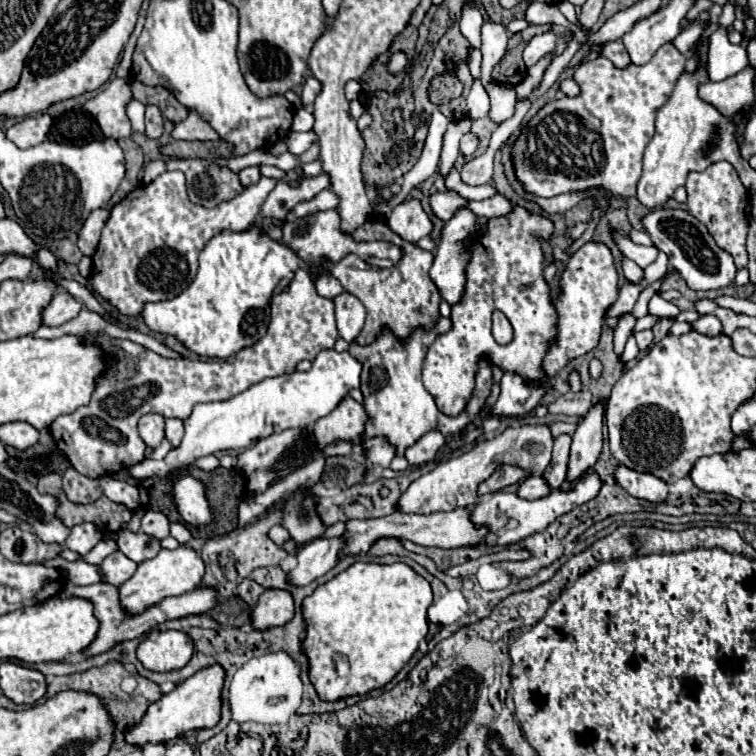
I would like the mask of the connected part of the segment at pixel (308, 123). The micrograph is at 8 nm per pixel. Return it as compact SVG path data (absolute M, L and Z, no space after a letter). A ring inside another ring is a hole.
M305 108L297 110L291 130L295 130L295 132L309 132L311 128L313 128L313 114L309 110L305 110Z

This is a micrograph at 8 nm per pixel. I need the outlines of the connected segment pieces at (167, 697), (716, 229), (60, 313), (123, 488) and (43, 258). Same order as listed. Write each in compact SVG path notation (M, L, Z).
M219 664L203 668L195 672L195 676L187 678L179 684L173 692L163 694L157 702L147 708L141 724L127 732L127 742L135 746L143 746L149 742L167 742L173 738L183 736L185 732L199 730L199 728L213 728L221 720L221 692L225 684L225 672Z
M717 162L711 164L703 172L691 172L687 178L687 210L693 214L699 222L703 222L709 230L709 234L715 238L717 246L727 250L737 268L747 266L747 250L745 250L745 240L747 240L747 230L749 230L749 214L751 214L751 204L749 204L749 194L743 188L735 168L729 162Z
M59 288L49 306L43 310L43 324L47 326L61 326L73 320L83 308L83 302L73 298L65 288Z
M101 476L99 484L101 484L103 494L109 500L125 504L131 510L135 510L139 506L139 490L133 484L125 482L125 480L117 480L113 476Z
M47 248L37 254L37 260L39 260L39 264L41 264L45 270L55 270L55 268L57 268L57 260L55 260L55 256L53 256Z

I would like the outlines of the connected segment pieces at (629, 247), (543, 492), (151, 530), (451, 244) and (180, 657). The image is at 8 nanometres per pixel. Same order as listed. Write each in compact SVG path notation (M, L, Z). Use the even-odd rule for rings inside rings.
M615 236L615 242L619 246L619 250L623 252L625 258L633 260L635 264L639 264L641 268L647 268L649 264L653 264L657 260L657 248L655 246L639 246L627 238L621 238L621 236Z
M529 476L521 486L519 486L519 496L525 500L537 500L543 496L549 496L553 490L547 484L547 480L543 480L543 476Z
M147 510L141 518L141 530L163 540L165 536L169 536L169 518L163 510Z
M459 210L443 228L443 236L439 240L439 250L435 254L435 262L429 270L431 280L441 292L441 298L447 300L451 306L457 304L463 298L463 288L465 288L465 268L471 260L471 252L467 252L467 244L471 244L471 236L475 236L475 214L469 210Z
M165 630L155 638L145 638L137 648L137 658L147 670L169 672L183 668L193 656L193 640L181 630Z

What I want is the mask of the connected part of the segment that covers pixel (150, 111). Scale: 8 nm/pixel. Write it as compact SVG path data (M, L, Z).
M147 106L147 112L145 112L145 134L149 138L161 138L163 134L163 114L159 112L159 108L151 108Z

